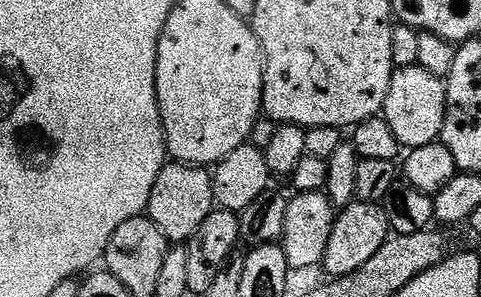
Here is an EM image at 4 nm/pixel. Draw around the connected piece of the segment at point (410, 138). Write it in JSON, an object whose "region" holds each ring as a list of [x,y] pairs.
{"region":[[[410,65],[408,69],[396,69],[391,76],[387,98],[381,110],[381,116],[393,127],[397,143],[404,150],[425,147],[425,143],[439,140],[441,127],[445,123],[447,106],[447,87],[444,78]]]}

